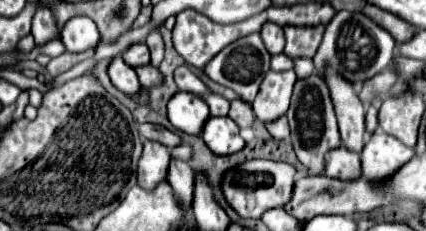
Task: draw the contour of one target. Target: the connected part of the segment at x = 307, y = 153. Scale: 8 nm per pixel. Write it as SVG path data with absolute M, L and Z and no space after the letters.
M311 75L309 79L299 79L295 83L293 97L291 97L291 107L287 111L287 119L289 119L289 127L291 127L293 149L295 149L297 157L299 157L299 161L313 175L321 175L323 169L325 169L327 153L331 149L341 147L339 129L337 129L337 117L335 117L335 109L333 109L331 97L329 97L329 87L321 77Z

